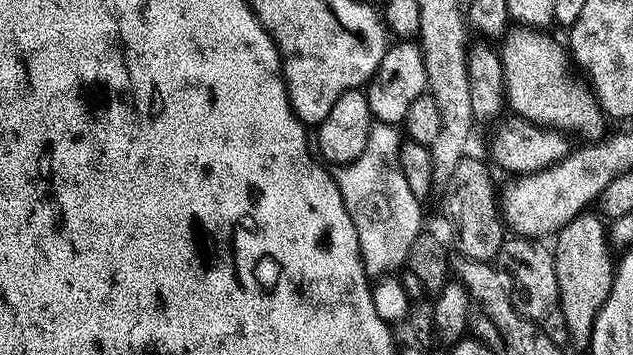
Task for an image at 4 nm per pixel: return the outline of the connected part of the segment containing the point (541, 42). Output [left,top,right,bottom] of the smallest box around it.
[498,26,606,138]

